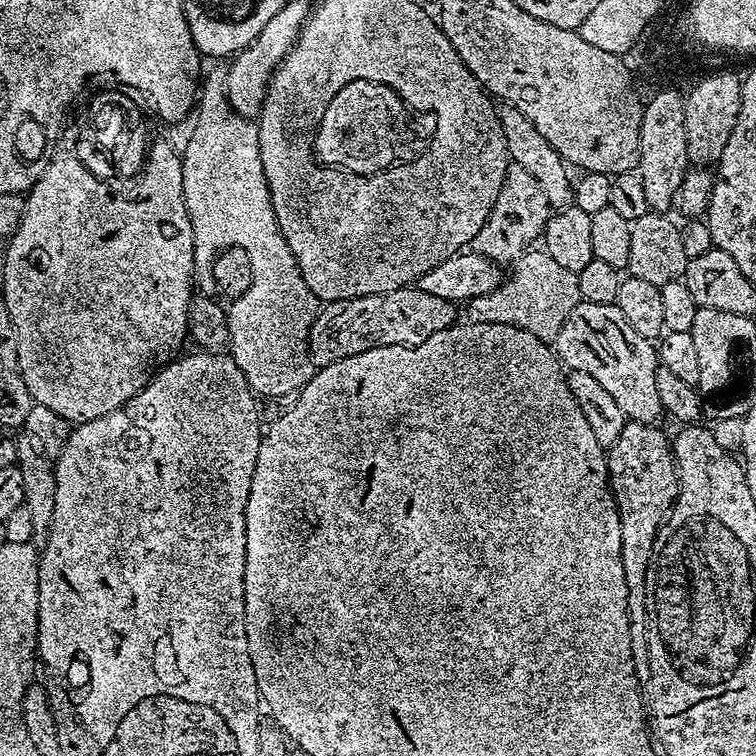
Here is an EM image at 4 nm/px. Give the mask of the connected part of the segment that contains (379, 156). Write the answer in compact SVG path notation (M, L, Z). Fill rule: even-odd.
M352 76L352 80L344 80L328 96L324 112L316 119L312 141L308 144L308 156L312 156L309 166L328 172L328 176L360 176L360 180L372 180L372 176L388 176L396 168L420 164L436 148L436 136L440 136L440 112L432 104L412 104L388 80Z

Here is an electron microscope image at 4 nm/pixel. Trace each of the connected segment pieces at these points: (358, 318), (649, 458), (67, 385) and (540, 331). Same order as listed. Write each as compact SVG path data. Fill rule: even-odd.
M418 286L399 288L393 292L382 294L370 294L353 300L334 300L325 303L319 309L323 316L326 316L326 332L342 334L354 332L362 338L362 342L370 342L370 347L378 346L402 346L403 344L417 344L430 334L438 334L442 330L452 327L457 323L457 305L446 298L434 298L434 294L426 294ZM334 314L334 322L328 320Z
M633 420L625 423L622 434L618 434L618 442L607 449L608 482L612 486L612 494L616 498L616 509L620 515L622 526L622 566L626 574L628 587L628 621L630 622L630 638L632 639L632 661L636 663L637 673L644 674L648 671L648 574L652 563L652 547L654 538L672 503L676 501L677 478L676 466L672 461L672 445L669 433L664 433L656 424L639 424Z
M169 141L164 144L156 144L156 152L152 152L152 164L148 164L148 172L144 172L144 176L140 176L140 180L128 180L128 184L96 184L96 180L92 180L92 176L88 176L88 172L84 172L84 168L76 168L76 164L72 164L72 160L56 160L56 164L48 164L42 170L40 177L32 183L32 187L26 193L26 214L22 214L22 226L18 226L16 233L7 241L8 249L4 252L4 292L2 292L2 298L6 302L6 310L10 310L10 322L14 322L14 334L18 338L18 366L22 370L22 382L26 382L26 390L30 390L35 403L46 406L49 410L54 410L55 414L61 415L73 425L85 424L94 418L102 418L106 414L123 408L125 402L137 396L152 381L153 376L158 371L156 363L165 357L170 358L171 351L175 346L183 340L184 336L186 338L189 335L196 267L194 266L194 234L190 226L190 218L184 201L184 187L182 186L183 165L182 156L175 152Z
M543 250L525 252L516 259L511 272L509 280L507 277L493 292L474 301L474 308L480 315L477 316L479 323L509 324L518 330L526 330L526 334L534 334L539 340L555 342L562 326L566 326L566 318L570 318L570 310L582 302L576 273L554 262L554 258Z

